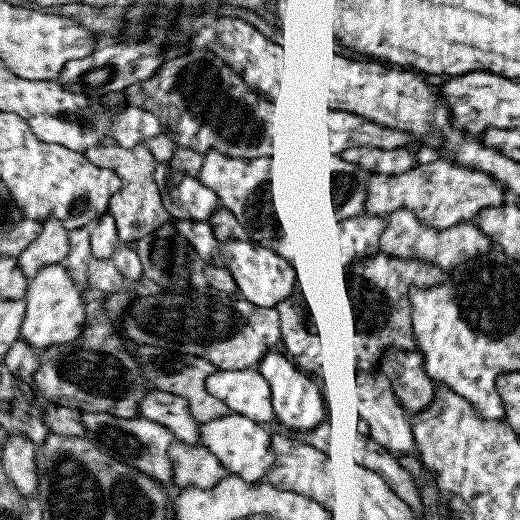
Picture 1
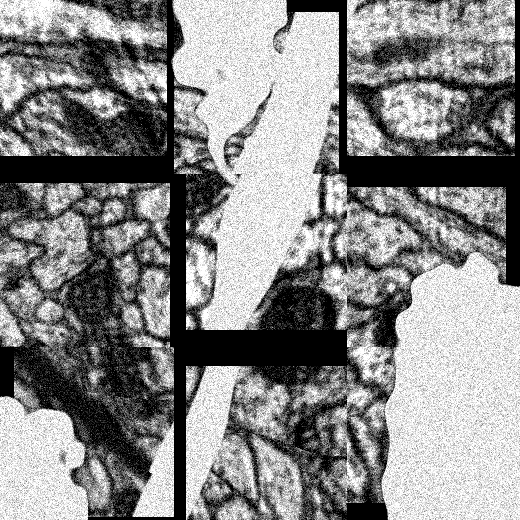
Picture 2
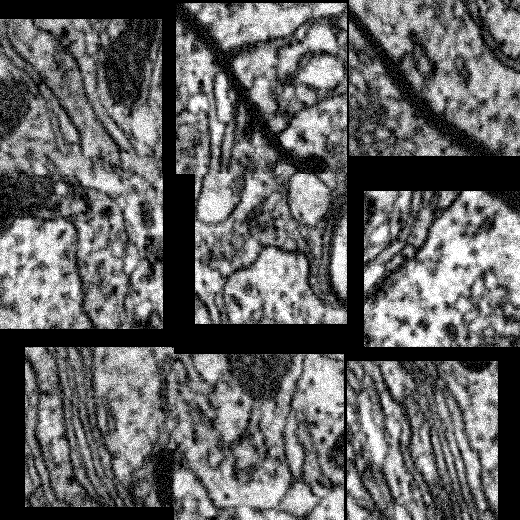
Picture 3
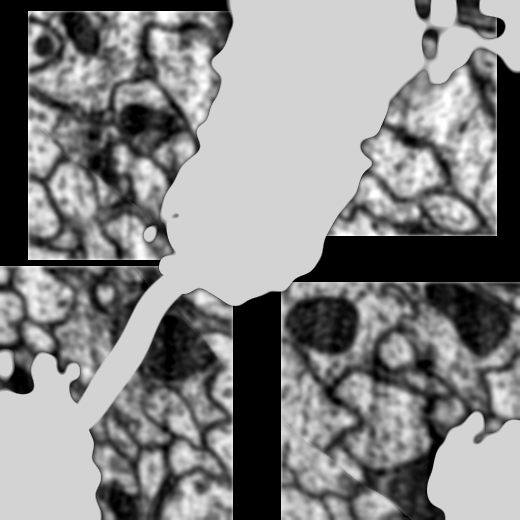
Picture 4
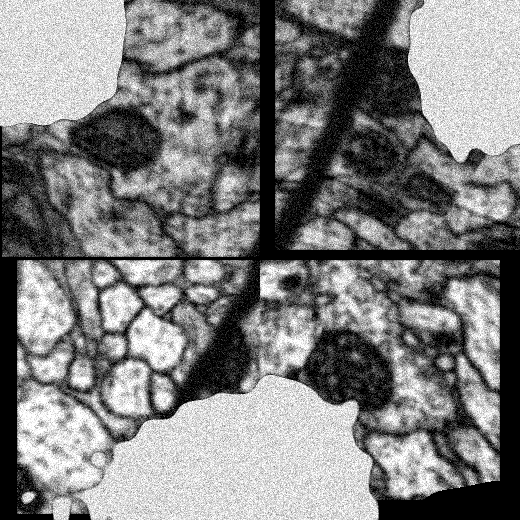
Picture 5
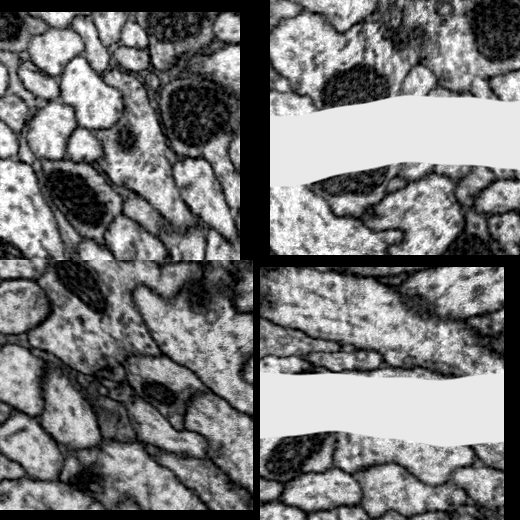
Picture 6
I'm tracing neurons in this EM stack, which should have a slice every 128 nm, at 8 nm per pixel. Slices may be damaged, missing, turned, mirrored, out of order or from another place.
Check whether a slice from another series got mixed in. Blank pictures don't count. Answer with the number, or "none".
3

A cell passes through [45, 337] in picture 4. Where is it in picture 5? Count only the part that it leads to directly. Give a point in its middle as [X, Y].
[165, 397]

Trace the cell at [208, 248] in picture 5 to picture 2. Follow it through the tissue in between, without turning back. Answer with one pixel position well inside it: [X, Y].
[67, 254]

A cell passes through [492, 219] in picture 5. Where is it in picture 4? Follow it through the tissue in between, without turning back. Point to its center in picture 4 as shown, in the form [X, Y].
[363, 191]

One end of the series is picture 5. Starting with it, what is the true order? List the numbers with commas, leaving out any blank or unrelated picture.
5, 4, 6, 2, 1

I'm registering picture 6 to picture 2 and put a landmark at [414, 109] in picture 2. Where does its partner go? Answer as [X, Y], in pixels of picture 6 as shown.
[428, 294]

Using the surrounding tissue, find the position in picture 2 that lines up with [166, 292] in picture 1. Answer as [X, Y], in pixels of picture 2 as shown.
[74, 323]

